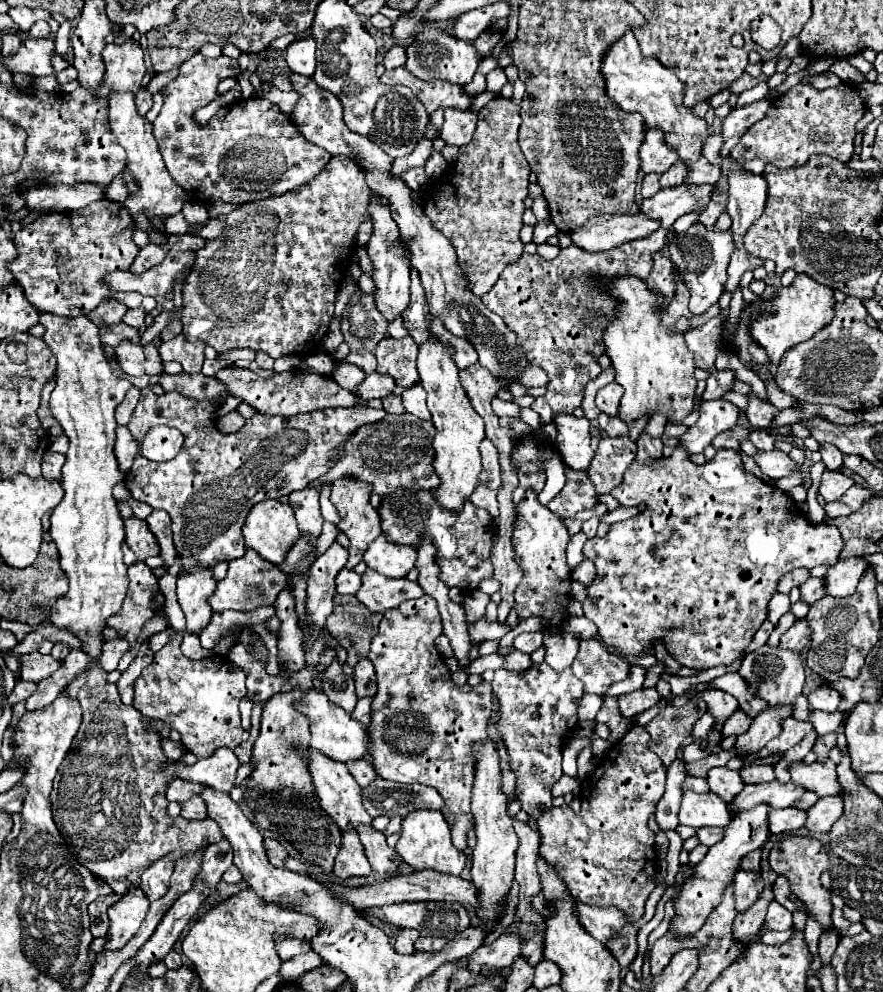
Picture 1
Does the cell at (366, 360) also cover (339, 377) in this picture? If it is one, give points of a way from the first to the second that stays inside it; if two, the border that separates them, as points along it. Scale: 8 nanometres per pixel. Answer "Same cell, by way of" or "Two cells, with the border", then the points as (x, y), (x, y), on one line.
Two cells, with the border (346, 359), (349, 363), (363, 369), (367, 376)

